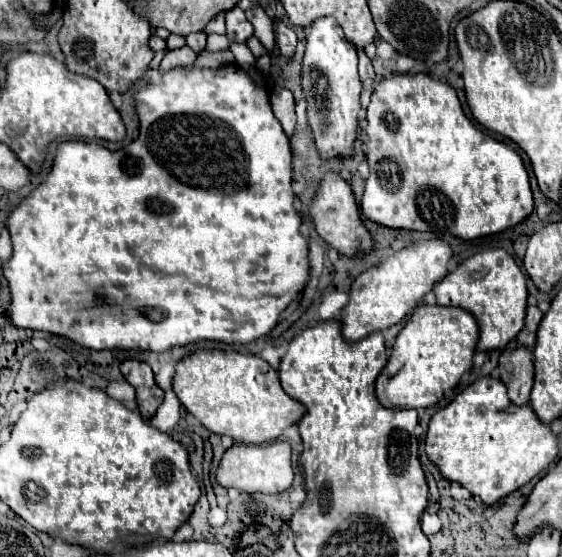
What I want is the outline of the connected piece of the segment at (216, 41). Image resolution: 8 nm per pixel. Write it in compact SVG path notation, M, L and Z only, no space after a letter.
M209 35L207 51L221 51L221 49L227 49L227 37L225 35Z

